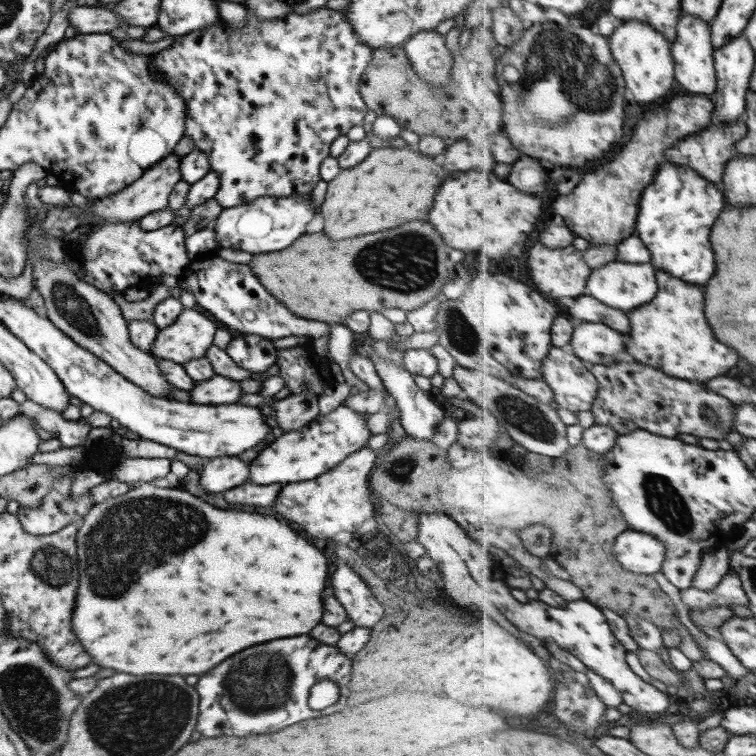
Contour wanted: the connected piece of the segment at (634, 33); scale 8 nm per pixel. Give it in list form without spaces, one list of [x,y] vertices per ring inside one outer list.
[[[627,21],[615,29],[610,45],[615,60],[621,64],[627,88],[633,92],[637,104],[651,104],[667,96],[675,84],[676,70],[673,43],[649,22]]]

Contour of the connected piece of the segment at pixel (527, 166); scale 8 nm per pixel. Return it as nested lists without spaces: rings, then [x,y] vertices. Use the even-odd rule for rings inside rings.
[[[523,156],[515,166],[513,172],[509,174],[509,182],[513,186],[517,186],[523,192],[535,194],[535,192],[543,192],[547,186],[547,176],[545,176],[545,168],[541,166],[539,160],[531,158],[531,156]]]

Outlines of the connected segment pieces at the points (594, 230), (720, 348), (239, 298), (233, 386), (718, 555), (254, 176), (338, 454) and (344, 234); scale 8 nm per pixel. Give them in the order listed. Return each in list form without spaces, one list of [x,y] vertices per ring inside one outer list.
[[[677,96],[659,110],[647,112],[621,154],[597,172],[583,176],[571,194],[561,196],[555,202],[555,212],[565,218],[565,225],[575,230],[577,236],[594,245],[618,246],[625,239],[638,236],[635,222],[638,223],[639,200],[643,190],[667,162],[666,153],[671,148],[691,134],[701,133],[712,126],[714,108],[712,96]]]
[[[659,268],[656,270],[659,298],[629,314],[633,324],[633,338],[627,342],[629,354],[637,362],[659,366],[659,370],[667,370],[666,374],[687,381],[705,382],[725,374],[739,362],[739,354],[715,338],[703,312],[705,296],[701,288],[683,282],[669,272],[661,272]]]
[[[218,256],[209,260],[199,260],[199,270],[191,268],[191,274],[183,273],[176,282],[176,293],[189,292],[199,308],[213,315],[215,320],[224,324],[227,330],[255,334],[275,340],[284,336],[304,336],[310,340],[329,336],[329,323],[313,322],[311,319],[299,318],[289,314],[269,292],[257,282],[255,274],[246,264],[225,261]]]
[[[217,376],[199,381],[189,391],[189,403],[201,405],[219,405],[238,402],[241,397],[239,381]]]
[[[727,547],[707,552],[702,558],[702,566],[695,576],[693,587],[700,590],[714,590],[731,572],[730,560]]]
[[[323,6],[305,14],[287,13],[283,17],[269,20],[262,19],[251,11],[246,11],[246,14],[245,23],[241,27],[220,22],[207,29],[193,31],[175,39],[171,45],[151,55],[151,64],[146,73],[146,76],[166,83],[183,100],[183,136],[191,138],[193,150],[203,152],[207,156],[210,170],[216,172],[220,185],[214,199],[222,209],[247,204],[263,196],[279,198],[295,196],[295,194],[308,196],[320,180],[318,168],[321,162],[329,156],[328,147],[331,142],[338,136],[345,136],[351,127],[362,125],[363,117],[367,112],[358,92],[359,77],[362,76],[367,63],[371,60],[373,48],[358,41],[342,12]]]
[[[340,404],[326,415],[317,415],[307,426],[299,430],[289,430],[266,443],[263,449],[249,463],[251,484],[287,484],[313,480],[325,470],[339,464],[347,454],[359,450],[367,444],[371,432],[366,427],[363,416]]]
[[[407,148],[372,149],[363,162],[347,170],[340,169],[339,176],[327,182],[325,200],[319,208],[327,238],[343,240],[357,234],[373,234],[427,214],[445,172],[431,158]]]

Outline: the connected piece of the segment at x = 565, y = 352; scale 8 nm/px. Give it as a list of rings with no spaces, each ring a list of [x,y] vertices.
[[[553,347],[543,361],[544,381],[555,390],[556,404],[572,413],[591,410],[599,383],[591,372],[593,362],[581,360],[568,348]]]

